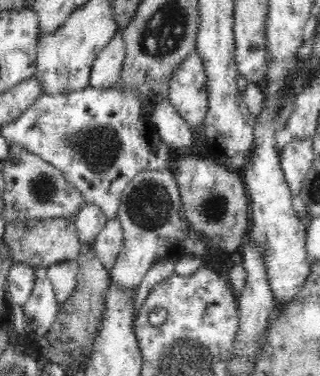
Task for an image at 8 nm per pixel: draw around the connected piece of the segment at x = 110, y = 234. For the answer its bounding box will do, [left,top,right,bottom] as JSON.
[94,218,124,271]

